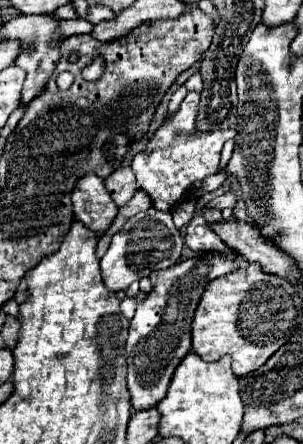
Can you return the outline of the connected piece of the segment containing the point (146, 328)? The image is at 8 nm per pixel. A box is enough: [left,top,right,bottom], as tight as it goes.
[126,254,248,412]

